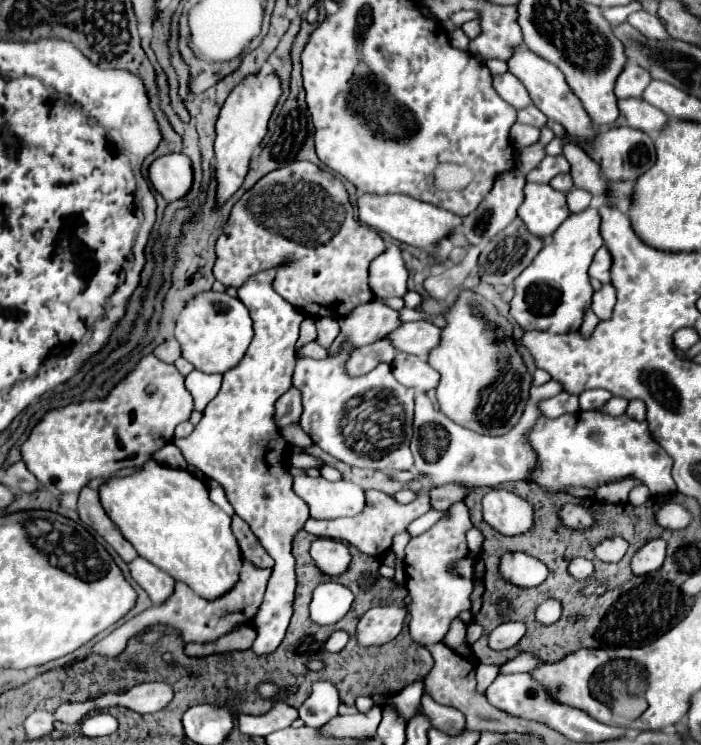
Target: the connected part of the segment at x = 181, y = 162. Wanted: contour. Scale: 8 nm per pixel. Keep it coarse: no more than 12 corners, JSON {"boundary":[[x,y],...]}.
{"boundary":[[166,154],[148,168],[152,186],[172,202],[192,186],[186,154]]}

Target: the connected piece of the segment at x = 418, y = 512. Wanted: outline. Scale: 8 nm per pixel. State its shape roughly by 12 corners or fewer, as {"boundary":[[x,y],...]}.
{"boundary":[[368,490],[362,514],[308,518],[304,530],[348,540],[382,558],[394,534],[432,510],[430,494],[410,504]]}

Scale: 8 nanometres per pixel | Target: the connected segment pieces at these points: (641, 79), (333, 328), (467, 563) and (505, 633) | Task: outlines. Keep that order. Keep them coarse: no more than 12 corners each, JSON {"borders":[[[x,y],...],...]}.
{"borders":[[[626,62],[616,78],[618,98],[640,98],[652,76]],[[318,318],[316,340],[328,348],[338,334],[338,320]],[[465,557],[453,564],[451,570],[471,579],[474,561]],[[503,622],[488,636],[497,651],[511,648],[525,635],[522,622]]]}

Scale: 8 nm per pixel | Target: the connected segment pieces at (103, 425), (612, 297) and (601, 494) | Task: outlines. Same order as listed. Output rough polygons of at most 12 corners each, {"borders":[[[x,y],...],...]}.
{"borders":[[[146,354],[98,400],[48,410],[20,446],[48,490],[142,466],[194,410]],[[602,284],[592,294],[592,310],[600,320],[610,318],[616,288]],[[634,478],[604,484],[600,502],[628,502],[628,492],[642,482]]]}

